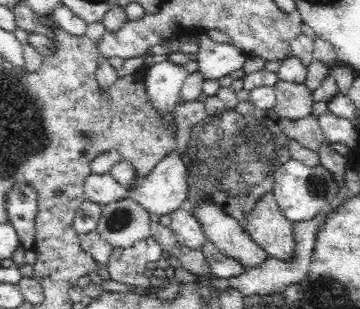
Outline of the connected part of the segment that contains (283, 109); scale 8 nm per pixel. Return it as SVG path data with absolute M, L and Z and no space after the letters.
M278 79L274 84L276 102L273 108L279 118L298 120L311 114L315 100L305 83L286 82Z

